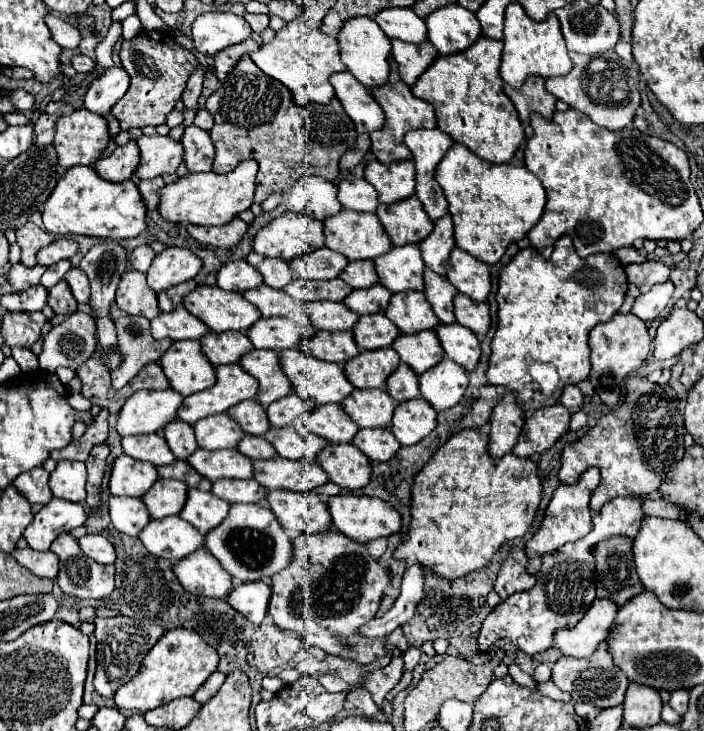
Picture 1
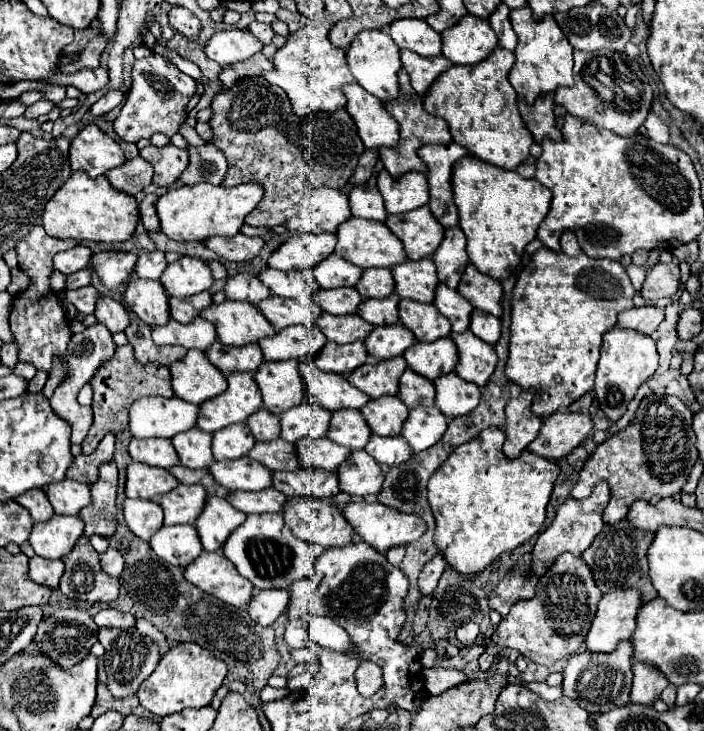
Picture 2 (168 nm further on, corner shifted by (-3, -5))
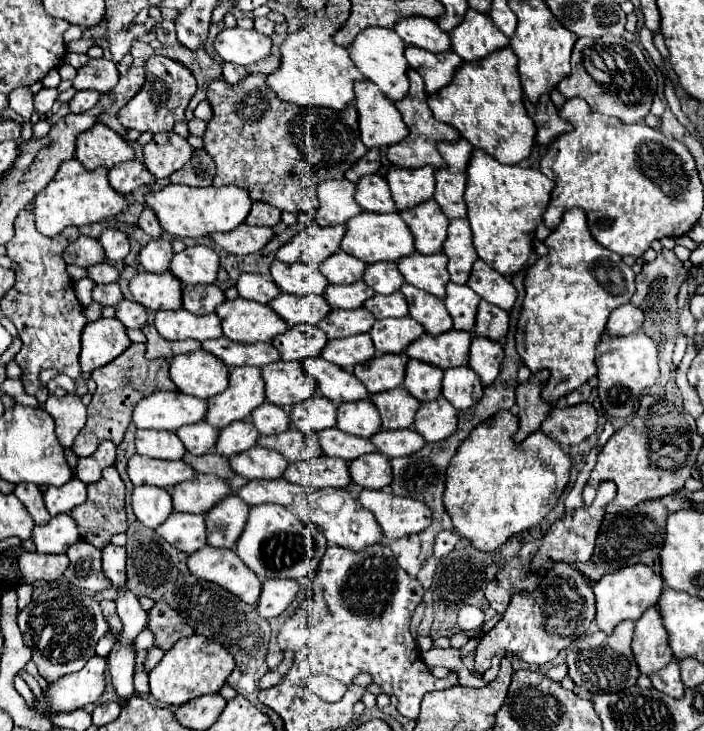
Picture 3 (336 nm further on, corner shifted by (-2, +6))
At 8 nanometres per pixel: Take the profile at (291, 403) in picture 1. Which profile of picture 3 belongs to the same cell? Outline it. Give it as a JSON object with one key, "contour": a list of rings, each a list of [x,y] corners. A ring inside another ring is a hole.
{"contour":[[[316,394],[310,400],[292,406],[290,418],[296,430],[318,432],[324,428],[332,428],[336,424],[336,406],[330,400],[324,400],[324,396]]]}

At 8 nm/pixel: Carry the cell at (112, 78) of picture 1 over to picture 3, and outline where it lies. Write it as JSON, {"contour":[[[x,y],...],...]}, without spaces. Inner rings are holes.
{"contour":[[[82,90],[82,92],[76,92],[76,96],[70,100],[70,110],[80,114],[80,112],[86,112],[90,108],[94,108],[98,102],[100,102],[102,94],[100,92],[92,92],[92,90]]]}

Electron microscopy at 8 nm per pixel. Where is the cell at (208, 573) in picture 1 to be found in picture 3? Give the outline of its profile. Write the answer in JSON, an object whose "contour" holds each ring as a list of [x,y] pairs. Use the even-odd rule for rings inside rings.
{"contour":[[[204,546],[188,556],[188,568],[196,578],[220,584],[248,604],[256,604],[262,582],[246,564],[228,548]]]}

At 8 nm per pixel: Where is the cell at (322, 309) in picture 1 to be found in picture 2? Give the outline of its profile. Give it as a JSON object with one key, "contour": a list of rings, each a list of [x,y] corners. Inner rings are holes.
{"contour":[[[323,313],[317,321],[317,327],[323,331],[323,335],[333,341],[333,343],[353,343],[353,341],[363,341],[369,331],[373,329],[371,323],[361,319],[357,313],[353,315],[329,315]]]}

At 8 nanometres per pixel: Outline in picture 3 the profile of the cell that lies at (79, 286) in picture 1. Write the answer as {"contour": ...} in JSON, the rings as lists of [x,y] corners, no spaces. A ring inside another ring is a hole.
{"contour":[[[120,300],[116,306],[116,320],[126,324],[126,328],[142,328],[146,324],[146,308],[132,300]]]}

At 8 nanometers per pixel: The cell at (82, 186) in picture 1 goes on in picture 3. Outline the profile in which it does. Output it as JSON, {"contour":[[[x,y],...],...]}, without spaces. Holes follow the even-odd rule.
{"contour":[[[72,158],[62,162],[52,182],[36,196],[34,200],[34,216],[36,216],[36,228],[44,236],[56,236],[68,226],[86,226],[94,222],[102,222],[104,218],[118,216],[128,208],[128,202],[124,194],[116,192],[108,184],[108,170],[104,166],[96,170],[86,170],[80,160]]]}

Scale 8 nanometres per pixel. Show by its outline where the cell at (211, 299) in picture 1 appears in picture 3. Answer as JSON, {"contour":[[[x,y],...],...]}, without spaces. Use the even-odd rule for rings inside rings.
{"contour":[[[246,298],[222,302],[216,308],[216,314],[222,322],[224,336],[242,344],[270,342],[288,328],[288,324],[280,320],[270,306]]]}

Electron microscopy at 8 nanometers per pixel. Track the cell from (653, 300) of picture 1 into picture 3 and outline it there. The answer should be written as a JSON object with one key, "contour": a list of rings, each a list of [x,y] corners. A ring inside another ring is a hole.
{"contour":[[[624,304],[624,306],[618,306],[612,314],[610,314],[610,320],[608,320],[608,332],[614,334],[614,336],[624,336],[624,334],[632,334],[636,330],[640,330],[644,324],[644,312],[634,306],[634,304]]]}

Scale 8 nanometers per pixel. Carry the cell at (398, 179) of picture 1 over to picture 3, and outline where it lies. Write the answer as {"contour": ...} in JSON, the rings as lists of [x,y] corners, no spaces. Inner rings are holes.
{"contour":[[[392,166],[386,172],[386,182],[390,186],[396,208],[402,212],[412,208],[434,194],[434,168],[396,168]]]}

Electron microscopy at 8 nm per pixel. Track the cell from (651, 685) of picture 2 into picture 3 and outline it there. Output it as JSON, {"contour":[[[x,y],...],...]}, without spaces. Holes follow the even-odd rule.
{"contour":[[[656,606],[648,608],[648,612],[644,612],[644,616],[636,622],[632,650],[642,676],[660,672],[674,658],[668,646],[668,634],[662,626],[660,614],[656,612]]]}

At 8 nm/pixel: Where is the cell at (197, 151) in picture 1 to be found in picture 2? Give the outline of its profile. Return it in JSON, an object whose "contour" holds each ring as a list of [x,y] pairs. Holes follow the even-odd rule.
{"contour":[[[209,143],[203,147],[189,147],[189,155],[191,161],[179,177],[183,185],[195,185],[195,183],[219,185],[223,181],[227,173],[227,159],[217,147]]]}

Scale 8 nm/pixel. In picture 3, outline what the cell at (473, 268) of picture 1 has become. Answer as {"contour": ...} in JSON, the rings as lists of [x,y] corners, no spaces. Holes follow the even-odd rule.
{"contour":[[[480,258],[474,262],[466,284],[474,292],[478,292],[486,302],[490,302],[502,310],[510,310],[514,306],[516,290],[512,286],[512,282],[506,276],[502,276],[500,272],[496,272],[494,268],[490,268]]]}

